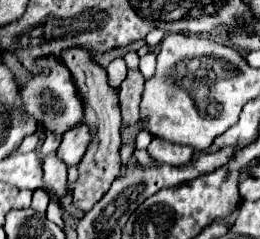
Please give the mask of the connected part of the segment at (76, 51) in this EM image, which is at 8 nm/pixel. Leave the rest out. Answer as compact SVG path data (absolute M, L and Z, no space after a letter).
M72 46L62 50L62 58L66 66L74 74L74 82L78 82L78 90L86 104L86 122L94 128L92 142L88 144L82 160L78 162L78 180L74 182L72 196L74 206L88 212L110 188L114 178L120 170L120 100L118 100L118 88L112 88L108 84L108 72L92 58L90 50L86 46Z

